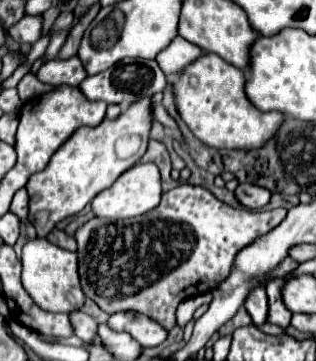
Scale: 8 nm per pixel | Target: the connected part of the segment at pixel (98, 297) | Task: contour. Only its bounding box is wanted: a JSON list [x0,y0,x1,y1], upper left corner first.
[74,183,286,331]

